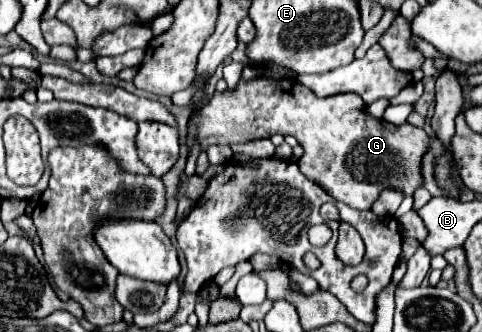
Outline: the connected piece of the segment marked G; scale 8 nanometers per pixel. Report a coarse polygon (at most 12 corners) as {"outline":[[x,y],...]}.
{"outline":[[293,78],[215,92],[196,142],[273,134],[305,148],[299,170],[351,208],[423,186],[431,138],[319,98]]}

